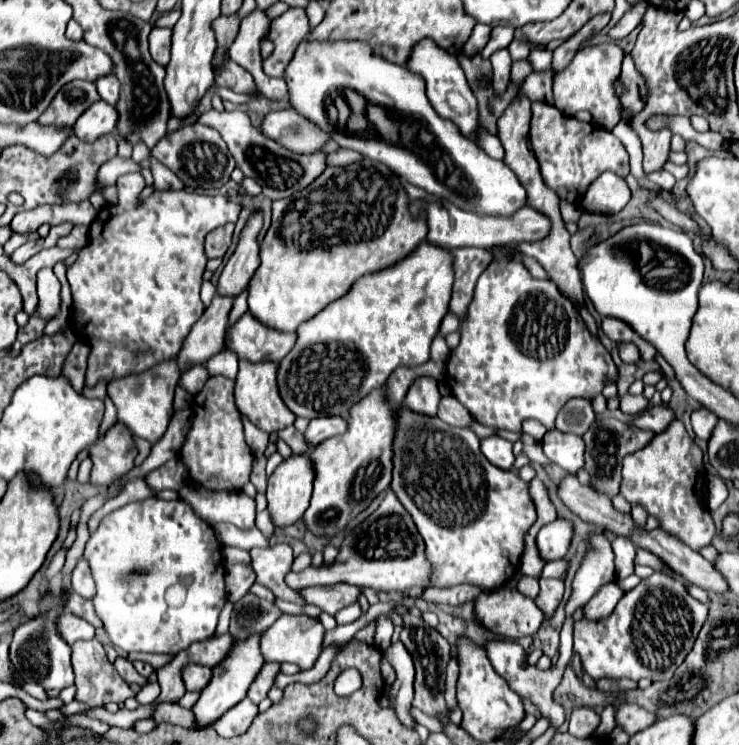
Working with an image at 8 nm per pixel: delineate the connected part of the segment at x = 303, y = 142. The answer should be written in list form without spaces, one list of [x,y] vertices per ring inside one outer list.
[[[294,108],[270,112],[262,124],[262,132],[284,148],[300,154],[316,152],[330,138],[326,132],[302,118]]]

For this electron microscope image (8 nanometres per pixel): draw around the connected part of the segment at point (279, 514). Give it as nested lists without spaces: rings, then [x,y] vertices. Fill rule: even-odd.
[[[292,454],[268,478],[268,510],[276,526],[294,524],[308,508],[314,482],[310,454]]]

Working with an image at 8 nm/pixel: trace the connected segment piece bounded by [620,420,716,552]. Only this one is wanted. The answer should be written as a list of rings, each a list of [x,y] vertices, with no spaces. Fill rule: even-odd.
[[[674,420],[666,432],[656,434],[652,444],[646,444],[646,448],[624,458],[620,494],[630,504],[642,504],[650,516],[660,518],[660,528],[678,536],[696,552],[710,544],[716,528],[704,504],[702,450],[688,436],[680,420]]]

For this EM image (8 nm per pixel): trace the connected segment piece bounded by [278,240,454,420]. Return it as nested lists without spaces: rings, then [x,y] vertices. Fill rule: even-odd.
[[[426,240],[416,248],[416,252],[412,252],[412,256],[408,256],[408,260],[400,260],[396,268],[358,280],[350,288],[348,296],[328,304],[328,308],[324,308],[320,316],[308,320],[308,324],[300,324],[296,346],[280,360],[278,366],[278,388],[284,404],[296,416],[304,416],[308,420],[320,416],[342,416],[374,388],[380,388],[398,366],[420,366],[428,362],[430,344],[448,312],[452,284],[454,266],[450,250],[428,244]]]

